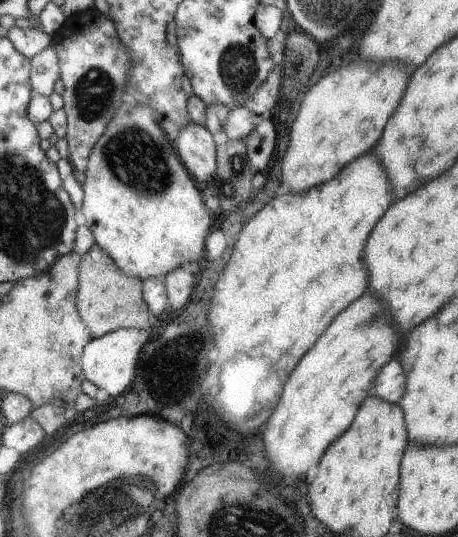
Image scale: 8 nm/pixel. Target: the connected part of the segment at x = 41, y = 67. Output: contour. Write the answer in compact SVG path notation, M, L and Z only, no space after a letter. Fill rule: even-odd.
M54 44L30 59L30 81L33 94L46 97L53 94L55 81L60 78L60 60Z

